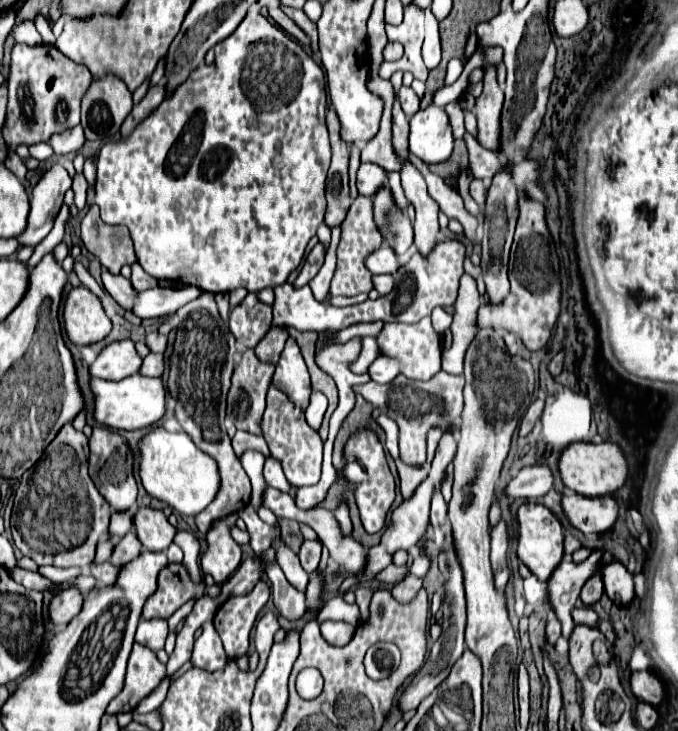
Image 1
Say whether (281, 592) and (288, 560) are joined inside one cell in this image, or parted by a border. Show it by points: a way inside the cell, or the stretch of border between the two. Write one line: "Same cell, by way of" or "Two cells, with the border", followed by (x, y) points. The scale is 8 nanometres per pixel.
Two cells, with the border (275, 562), (281, 567), (286, 579), (298, 591), (305, 592)

